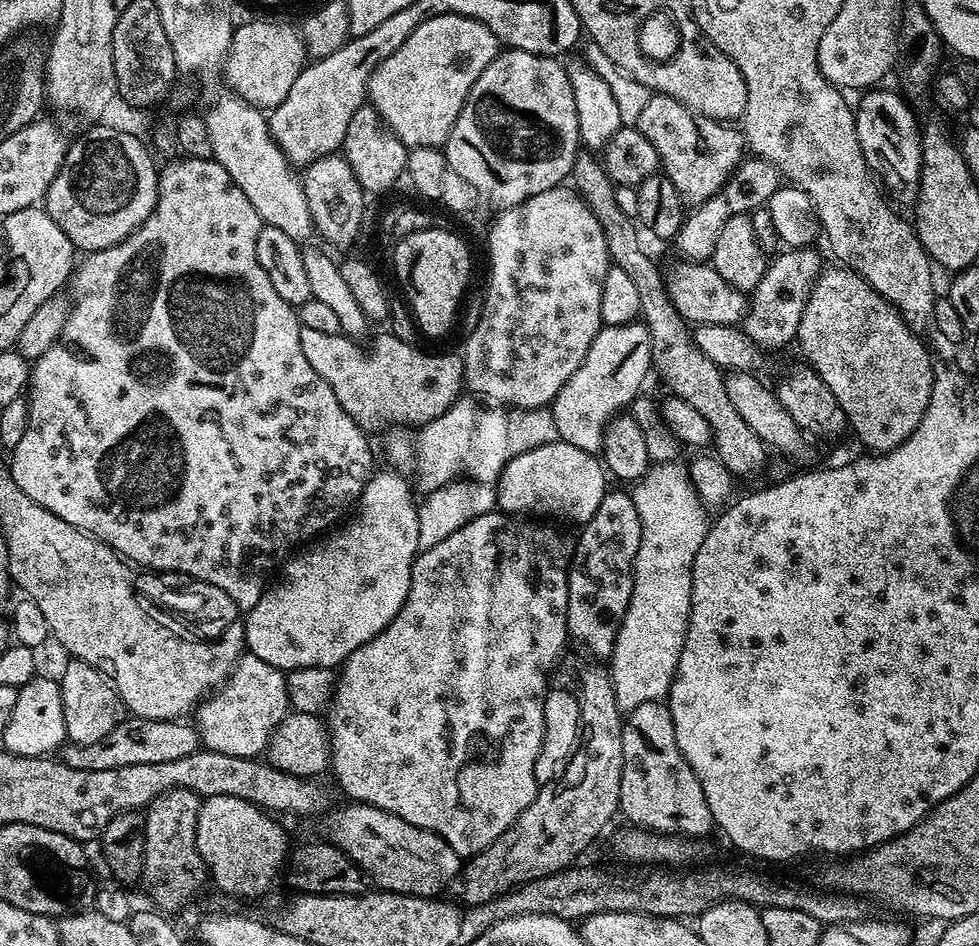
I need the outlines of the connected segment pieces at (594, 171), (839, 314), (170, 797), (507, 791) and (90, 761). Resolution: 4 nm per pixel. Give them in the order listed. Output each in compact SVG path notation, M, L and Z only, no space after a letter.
M581 151L576 158L576 165L572 168L571 179L576 180L575 191L596 215L602 227L608 247L608 259L613 265L626 274L630 274L634 286L640 291L640 316L643 323L648 325L652 339L652 363L655 371L659 371L668 382L668 392L682 398L706 418L712 431L712 444L716 448L715 455L722 458L723 464L733 477L752 476L764 468L764 452L766 445L742 420L734 405L730 402L730 395L726 392L725 373L698 350L692 340L685 321L681 320L676 308L673 307L666 291L666 278L660 274L660 268L648 257L644 249L644 240L640 237L641 229L634 223L633 217L622 214L616 201L616 188L607 174L604 173L603 163L592 161L593 153Z
M843 266L835 267L836 268L825 267L820 275L816 277L816 283L809 287L808 301L802 310L802 322L798 322L796 340L798 341L798 345L800 344L801 350L804 351L805 358L808 359L805 361L819 374L822 378L822 382L826 382L826 386L830 386L830 394L834 394L834 398L839 402L840 408L844 412L845 421L850 425L850 428L856 431L857 438L868 447L865 449L872 454L883 454L894 450L903 440L908 440L910 434L918 426L918 422L930 402L934 367L932 368L932 360L928 357L928 352L924 349L923 342L916 337L919 335L908 327L908 321L905 320L888 301L883 300L857 272Z
M171 788L153 800L147 809L148 817L142 820L144 837L143 883L148 883L148 892L157 909L164 914L180 912L200 892L200 887L210 880L196 845L196 827L202 800L189 788Z
M495 510L474 518L468 524L462 526L462 530L454 530L454 534L450 534L450 538L446 538L446 542L438 542L438 546L423 549L423 551L417 555L414 566L412 567L410 594L406 598L402 610L398 612L395 618L393 618L373 640L363 644L350 659L344 661L342 665L344 676L342 672L336 685L336 694L330 709L330 717L332 716L332 720L330 719L330 732L334 737L334 772L336 768L336 780L340 783L341 790L348 795L347 799L352 802L369 804L375 808L381 808L390 814L394 814L398 818L402 818L406 822L410 822L414 826L438 833L461 858L471 858L478 855L479 852L484 852L488 849L503 832L507 831L507 829L515 823L526 808L534 802L538 791L534 766L538 759L540 747L543 744L543 708L545 696L547 696L550 691L550 685L548 685L548 671L559 662L560 655L564 652L564 643L570 640L567 620L568 570L572 567L572 553L574 551L573 541L571 539L568 541L558 529L551 528L548 524L551 523L537 522L532 518L521 518L516 514Z
M125 719L113 732L106 734L102 742L93 744L76 744L68 742L63 745L63 763L78 770L118 770L126 766L146 766L174 762L190 754L201 751L202 737L195 723L178 720L141 720Z

